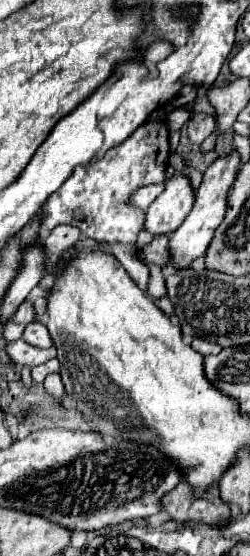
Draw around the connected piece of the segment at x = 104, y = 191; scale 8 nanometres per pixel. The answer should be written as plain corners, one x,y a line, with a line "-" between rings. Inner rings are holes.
145,122
141,128
133,132
123,144
111,148
101,162
93,164
93,168
77,168
73,176
65,182
59,192
53,192
49,200
43,204
39,216
41,238
59,224
71,224
81,230
83,236
93,240
121,240
121,244
135,244
137,234
143,226
145,212
129,208
125,200
137,190
141,184
161,184
165,182
169,158
169,130
165,122

